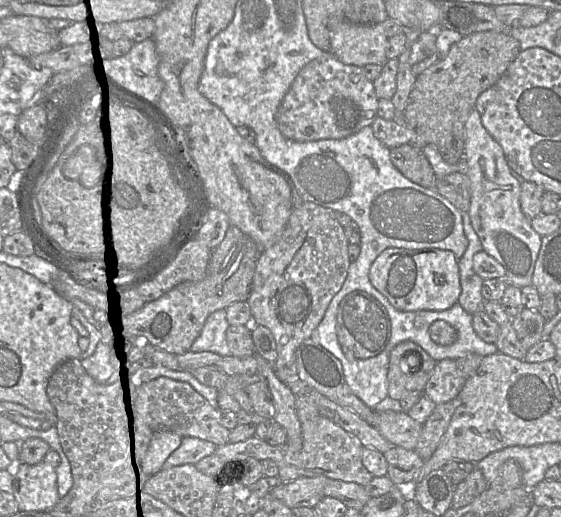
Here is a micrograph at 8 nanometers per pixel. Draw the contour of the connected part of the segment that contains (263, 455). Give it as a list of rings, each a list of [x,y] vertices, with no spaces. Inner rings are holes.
[[[318,416],[311,421],[301,423],[302,449],[291,449],[287,444],[272,446],[266,440],[252,436],[244,441],[219,445],[214,453],[224,461],[243,461],[247,458],[255,458],[259,461],[273,460],[279,467],[278,480],[282,483],[294,481],[304,477],[325,476],[327,479],[336,479],[344,482],[356,483],[366,486],[373,479],[362,463],[364,446],[354,435],[335,424],[324,416]]]

